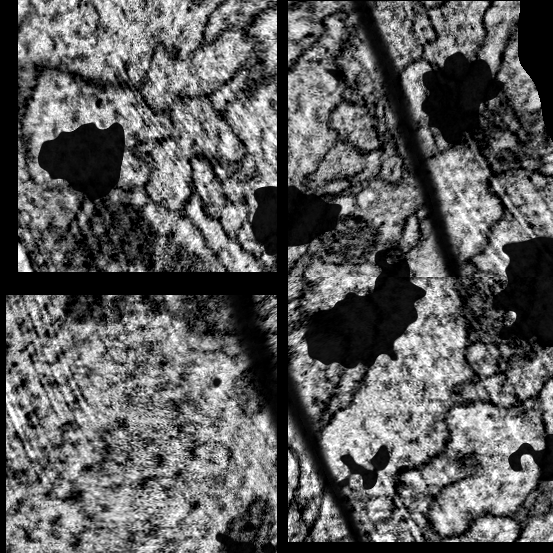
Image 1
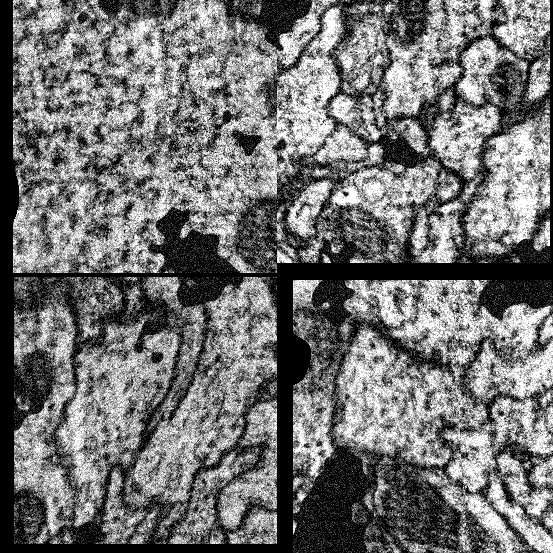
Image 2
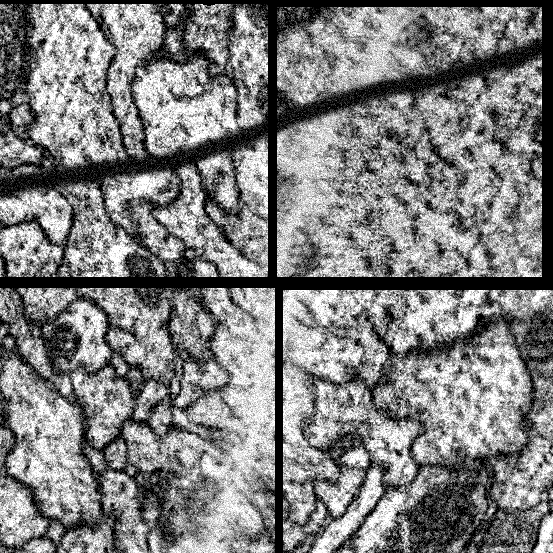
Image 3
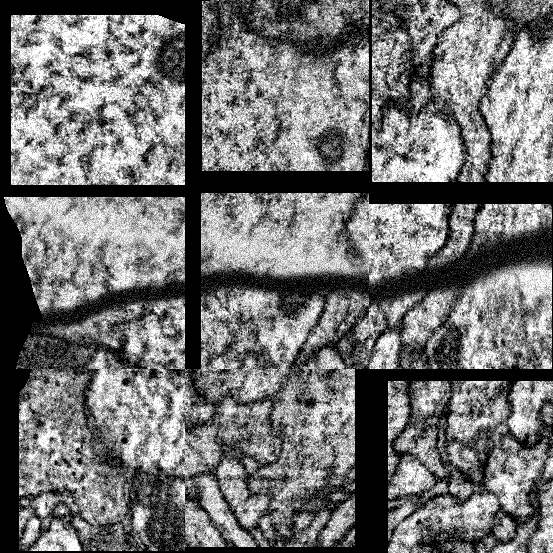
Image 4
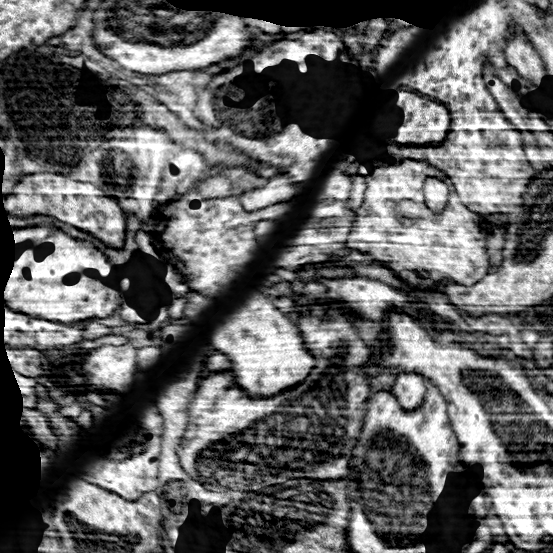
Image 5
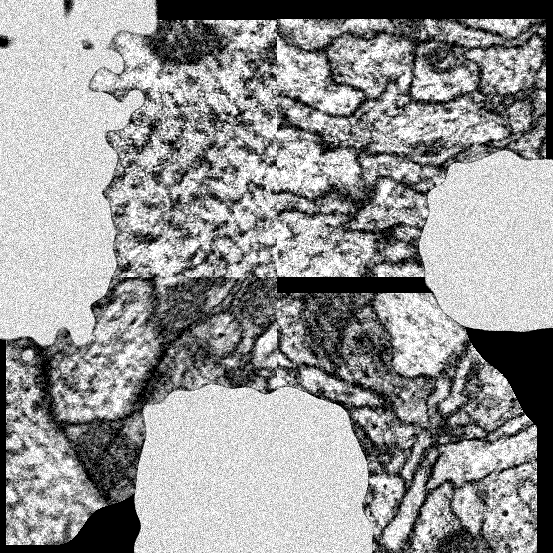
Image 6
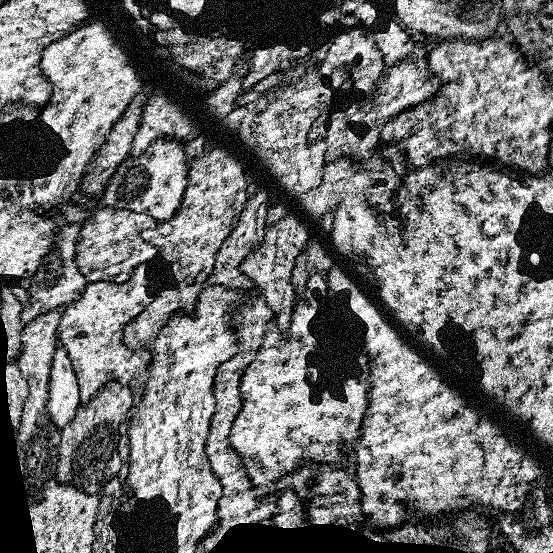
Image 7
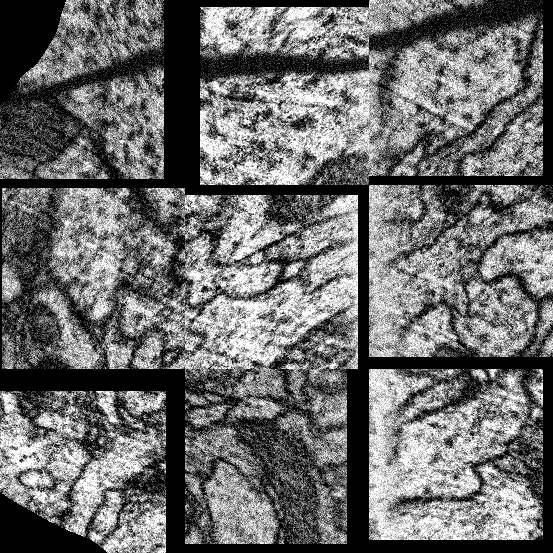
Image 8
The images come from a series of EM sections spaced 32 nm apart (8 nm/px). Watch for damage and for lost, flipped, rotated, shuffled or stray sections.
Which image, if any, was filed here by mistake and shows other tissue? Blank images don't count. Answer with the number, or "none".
5

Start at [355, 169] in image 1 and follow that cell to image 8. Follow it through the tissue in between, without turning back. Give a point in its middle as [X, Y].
[265, 380]

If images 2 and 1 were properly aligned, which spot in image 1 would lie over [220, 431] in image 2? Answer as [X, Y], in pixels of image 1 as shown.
[419, 430]

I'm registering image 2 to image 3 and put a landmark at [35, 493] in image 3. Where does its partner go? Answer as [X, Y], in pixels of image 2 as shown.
[531, 220]

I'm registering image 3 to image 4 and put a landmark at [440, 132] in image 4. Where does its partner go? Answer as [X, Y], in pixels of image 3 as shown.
[154, 72]

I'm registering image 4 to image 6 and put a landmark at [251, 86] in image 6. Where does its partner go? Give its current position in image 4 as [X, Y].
[236, 302]

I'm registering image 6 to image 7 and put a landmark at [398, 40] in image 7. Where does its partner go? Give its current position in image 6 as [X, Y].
[396, 541]

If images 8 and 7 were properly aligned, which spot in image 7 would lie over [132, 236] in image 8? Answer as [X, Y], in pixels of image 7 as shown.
[463, 133]

